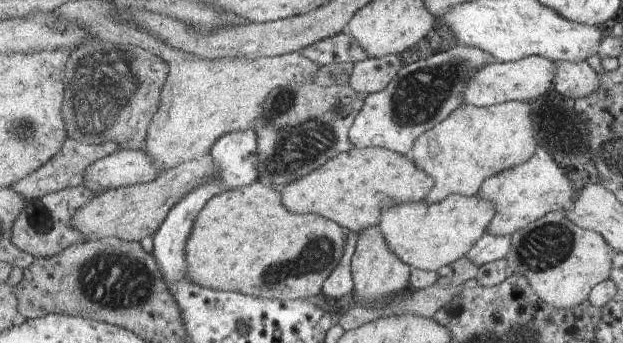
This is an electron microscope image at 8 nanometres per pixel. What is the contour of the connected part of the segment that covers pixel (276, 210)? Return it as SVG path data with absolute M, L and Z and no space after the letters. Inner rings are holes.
M256 181L214 196L206 204L206 209L202 209L194 224L193 233L186 241L186 263L188 263L186 275L195 284L225 292L242 292L269 299L306 300L322 293L326 279L341 263L348 237L348 229L334 220L318 214L298 215L288 211L282 203L280 191Z

